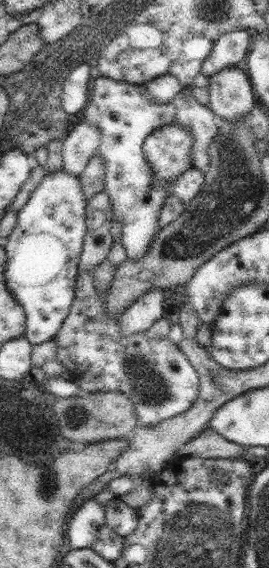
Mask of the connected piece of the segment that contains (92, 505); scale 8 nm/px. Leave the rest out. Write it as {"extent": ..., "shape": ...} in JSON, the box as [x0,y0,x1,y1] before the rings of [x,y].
{"extent":[67,498,106,550],"shape":[[[94,498],[85,500],[85,503],[73,515],[67,537],[69,545],[75,550],[92,547],[99,535],[99,528],[106,523],[106,513]]]}

